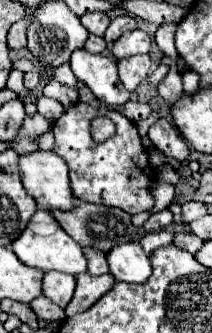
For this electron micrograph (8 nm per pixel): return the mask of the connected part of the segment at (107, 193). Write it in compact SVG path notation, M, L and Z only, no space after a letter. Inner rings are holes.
M75 104L73 108L65 110L59 120L53 122L53 134L55 134L53 150L69 166L69 182L75 198L93 204L115 206L129 214L137 214L153 208L155 200L151 194L151 186L155 180L155 170L149 164L147 150L141 146L141 138L137 134L135 124L127 120L123 114L107 108L93 110L87 104ZM97 114L117 120L117 134L103 144L95 144L89 134L91 120Z

